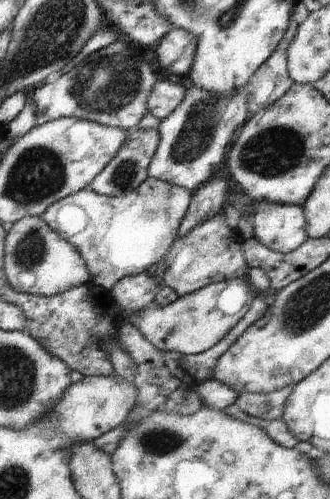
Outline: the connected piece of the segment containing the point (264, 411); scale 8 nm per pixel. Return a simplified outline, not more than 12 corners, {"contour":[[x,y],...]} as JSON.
{"contour":[[296,384],[267,394],[239,393],[235,404],[249,416],[275,421]]}

